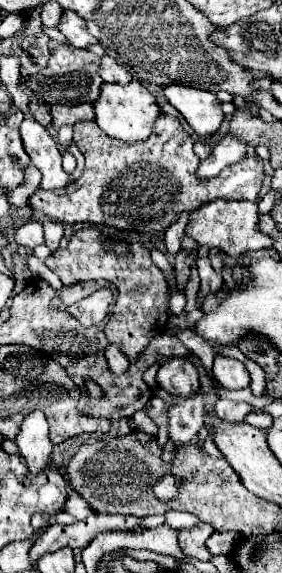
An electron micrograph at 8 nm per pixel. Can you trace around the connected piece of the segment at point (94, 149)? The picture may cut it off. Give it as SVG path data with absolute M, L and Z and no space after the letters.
M159 114L153 126L153 132L143 142L121 142L117 138L109 138L95 120L87 122L75 122L73 124L73 140L77 142L79 150L85 156L85 170L83 176L59 190L49 192L35 192L31 196L31 208L43 212L47 218L61 222L61 224L97 224L97 226L111 226L117 230L129 230L137 234L161 234L165 232L181 212L191 214L201 208L207 202L213 202L217 198L221 200L251 200L259 202L259 192L265 180L263 172L263 160L257 154L245 154L239 162L227 166L219 176L215 178L199 178L199 156L193 152L193 138L191 134L181 126L181 122L171 114Z

